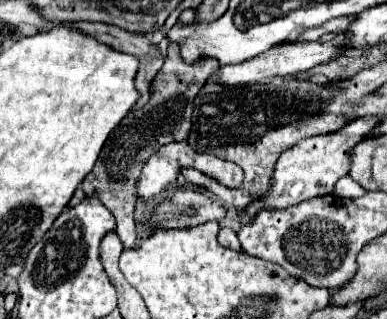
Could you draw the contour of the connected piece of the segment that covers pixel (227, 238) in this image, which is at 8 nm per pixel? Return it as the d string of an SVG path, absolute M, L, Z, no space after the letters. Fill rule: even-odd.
M220 227L220 231L218 231L218 243L224 245L224 247L230 247L230 249L240 249L238 235L232 229L228 229L228 227Z

